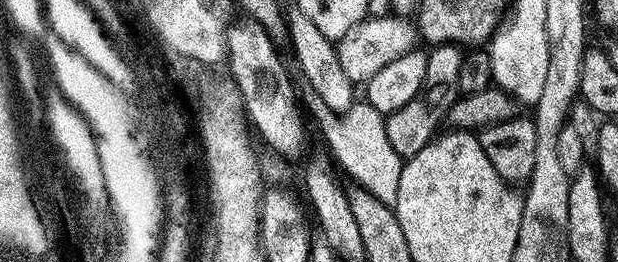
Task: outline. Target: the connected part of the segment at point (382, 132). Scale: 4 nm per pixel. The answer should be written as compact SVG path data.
M306 80L299 82L298 97L303 108L306 111L310 110L318 123L335 164L340 169L342 167L347 175L354 179L353 182L357 186L372 193L376 201L382 201L384 205L393 207L396 193L400 193L400 173L404 160L400 157L400 153L396 153L396 149L392 149L392 145L388 145L383 115L372 109L372 105L365 101L356 101L344 113L333 114Z

